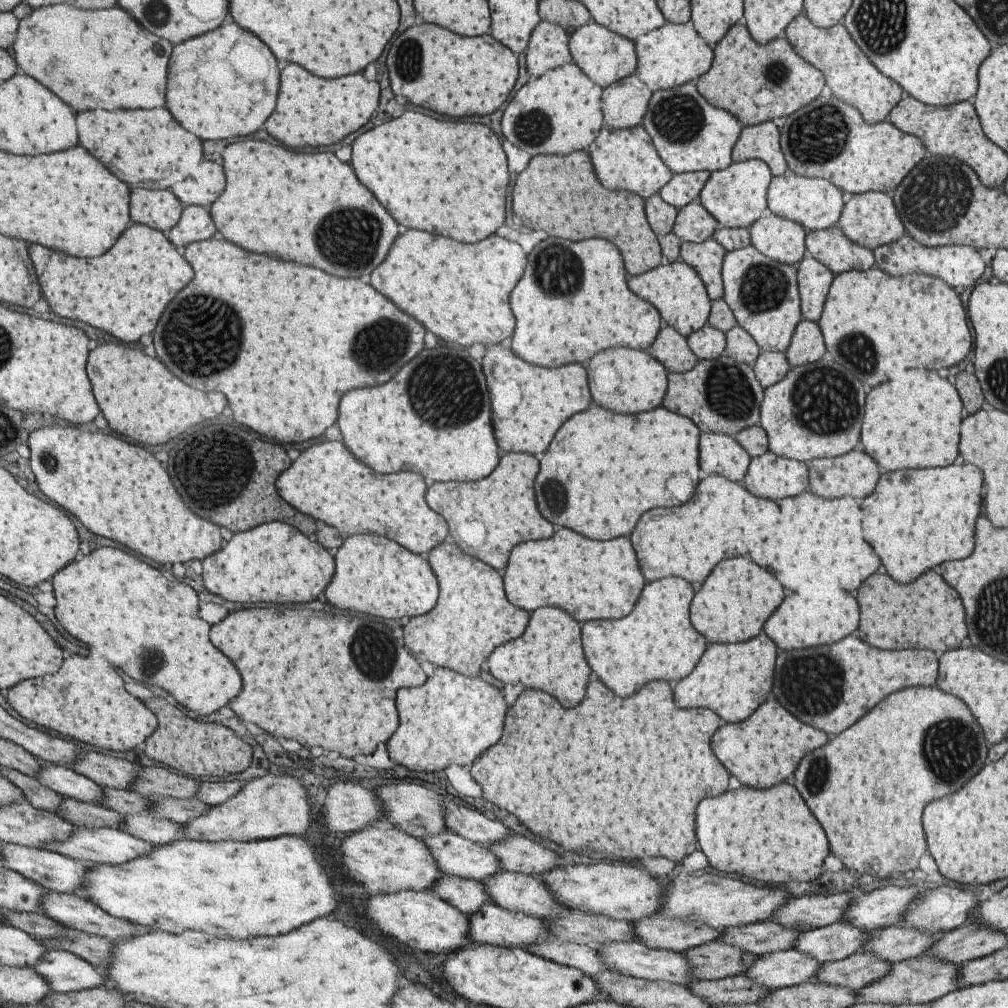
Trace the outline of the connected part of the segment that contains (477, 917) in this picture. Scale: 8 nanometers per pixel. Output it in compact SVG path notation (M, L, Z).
M492 902L468 915L468 924L468 938L478 945L522 948L550 935L543 918L508 912Z

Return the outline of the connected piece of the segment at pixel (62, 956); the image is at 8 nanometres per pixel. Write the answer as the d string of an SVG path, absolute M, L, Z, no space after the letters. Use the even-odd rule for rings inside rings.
M47 951L40 962L32 966L48 982L50 990L68 993L104 985L104 977L97 968L71 952Z

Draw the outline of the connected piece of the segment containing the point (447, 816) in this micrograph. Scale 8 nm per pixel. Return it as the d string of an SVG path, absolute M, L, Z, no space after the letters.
M444 800L444 820L449 831L485 846L496 844L508 834L514 833L500 820L488 818L483 811L466 808L452 800Z

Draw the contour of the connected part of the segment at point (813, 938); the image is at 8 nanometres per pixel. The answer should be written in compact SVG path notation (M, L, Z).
M844 922L824 924L820 928L800 931L800 936L792 949L802 954L810 954L810 958L824 964L861 952L860 948L868 940L867 934L863 930L858 930L856 926Z

